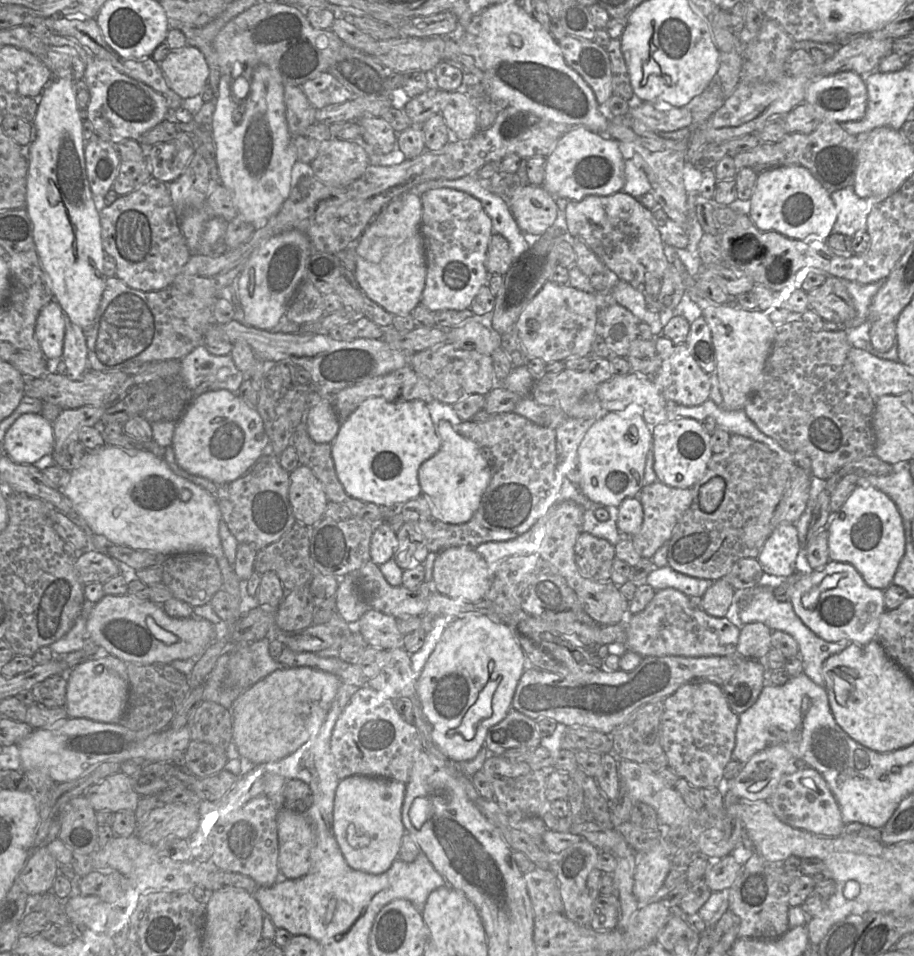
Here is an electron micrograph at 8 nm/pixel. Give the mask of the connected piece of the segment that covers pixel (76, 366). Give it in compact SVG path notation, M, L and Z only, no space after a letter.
M70 321L66 325L62 357L67 366L66 376L71 380L81 379L89 369L86 332Z

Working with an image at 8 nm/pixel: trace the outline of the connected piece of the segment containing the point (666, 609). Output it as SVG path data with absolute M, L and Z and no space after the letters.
M673 588L656 591L643 611L629 615L621 623L626 627L625 645L628 651L635 652L643 658L647 656L733 657L736 656L741 629L726 617L713 617L702 608L692 607L689 597Z

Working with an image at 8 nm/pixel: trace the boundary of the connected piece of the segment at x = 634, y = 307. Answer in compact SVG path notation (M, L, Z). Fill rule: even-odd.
M618 280L610 291L613 301L628 309L641 322L649 325L652 334L656 337L662 335L665 326L660 321L660 312L653 313L646 307L643 293L629 283Z

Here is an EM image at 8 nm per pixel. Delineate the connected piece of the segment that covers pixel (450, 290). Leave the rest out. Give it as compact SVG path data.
M452 188L430 189L421 194L421 231L424 238L427 276L421 303L432 311L471 307L480 288L488 284L486 255L492 221L482 203Z

